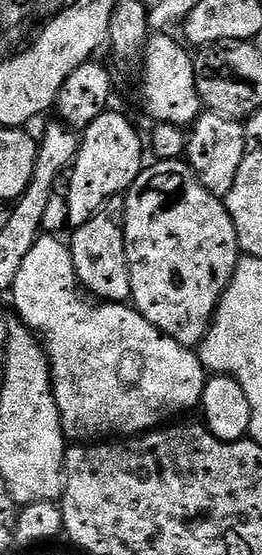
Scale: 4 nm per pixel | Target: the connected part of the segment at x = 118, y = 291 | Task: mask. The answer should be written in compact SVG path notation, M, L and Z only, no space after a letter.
M103 211L95 213L88 223L77 226L68 237L72 263L76 267L79 286L91 298L102 303L126 303L130 301L130 272L126 254L126 234L123 226L118 225Z

